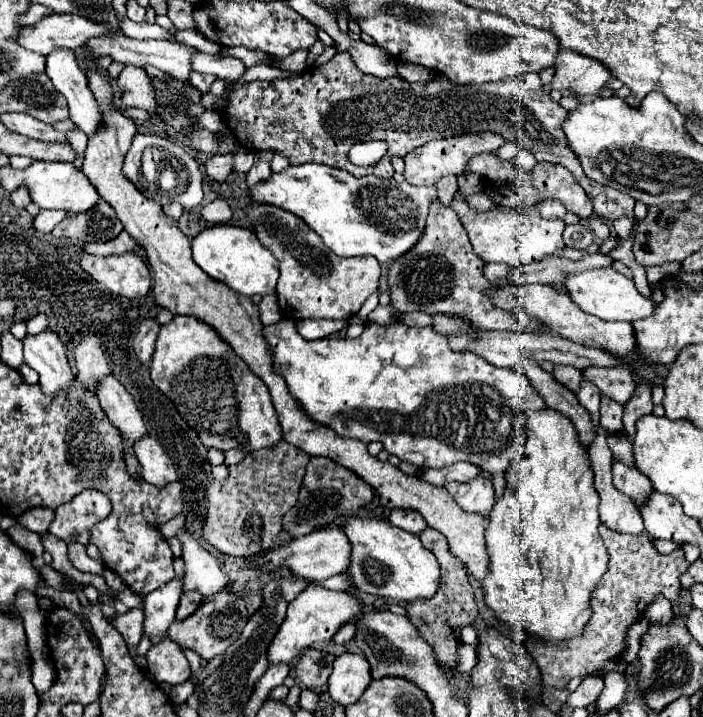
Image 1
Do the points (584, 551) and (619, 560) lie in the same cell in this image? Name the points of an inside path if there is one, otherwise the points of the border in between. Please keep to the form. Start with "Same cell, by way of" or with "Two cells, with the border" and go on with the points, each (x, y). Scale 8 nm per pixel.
Two cells, with the border (582, 633), (592, 616), (590, 609), (591, 596), (594, 595), (598, 581), (608, 570), (609, 555), (598, 530), (601, 524)

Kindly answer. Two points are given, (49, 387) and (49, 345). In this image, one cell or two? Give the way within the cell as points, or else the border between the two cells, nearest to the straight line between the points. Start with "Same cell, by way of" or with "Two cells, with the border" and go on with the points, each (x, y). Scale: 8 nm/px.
Same cell, by way of (57, 377)

